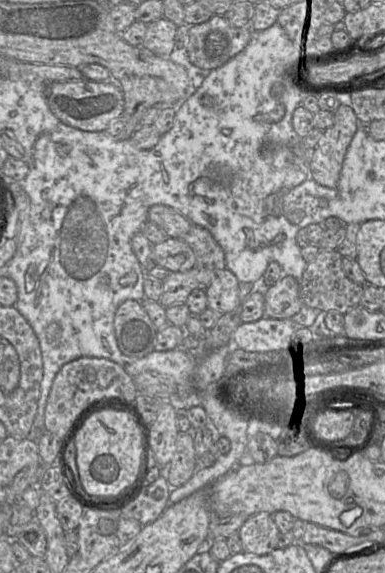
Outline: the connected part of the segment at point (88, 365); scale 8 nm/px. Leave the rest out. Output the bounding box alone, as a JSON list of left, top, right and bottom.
[44,358,137,444]

